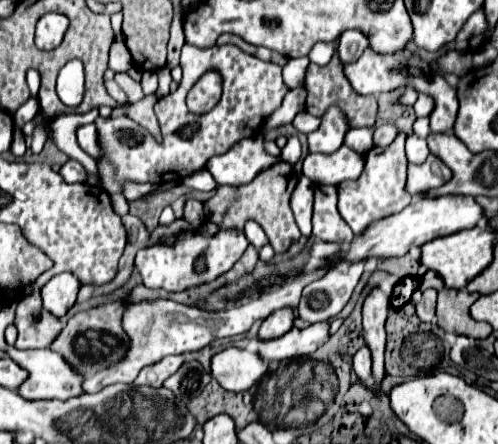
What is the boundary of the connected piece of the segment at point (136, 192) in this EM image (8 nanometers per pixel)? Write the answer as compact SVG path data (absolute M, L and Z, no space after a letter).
M125 184L123 196L125 196L129 202L133 202L133 200L139 200L141 196L149 194L149 192L155 190L155 188L157 188L157 186L153 186L153 184Z

